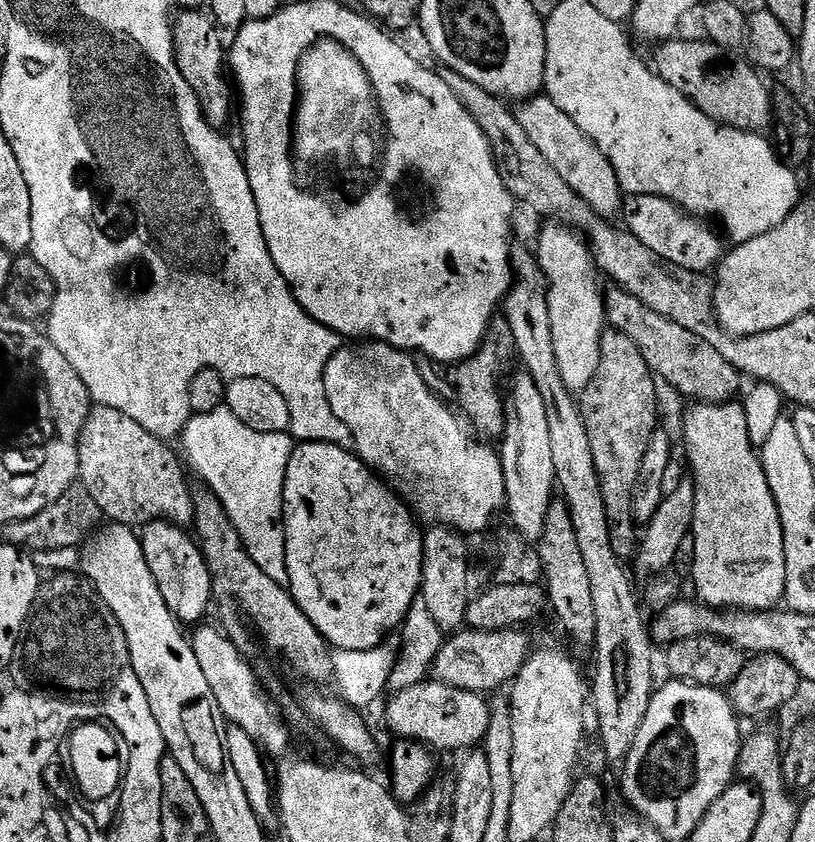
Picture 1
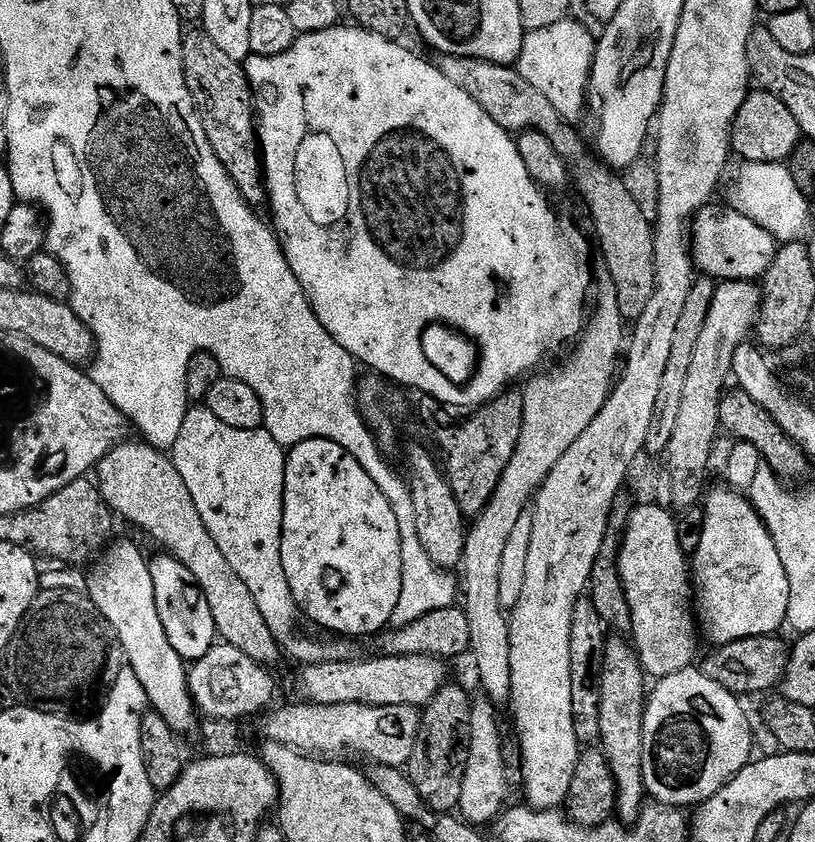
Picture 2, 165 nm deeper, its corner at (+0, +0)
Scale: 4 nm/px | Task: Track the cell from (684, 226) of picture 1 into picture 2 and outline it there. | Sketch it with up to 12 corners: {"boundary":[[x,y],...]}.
{"boundary":[[713,202],[690,225],[697,273],[759,281],[778,242]]}

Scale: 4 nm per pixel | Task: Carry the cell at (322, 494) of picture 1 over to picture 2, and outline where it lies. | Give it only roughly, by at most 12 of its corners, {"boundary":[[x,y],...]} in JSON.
{"boundary":[[338,442],[287,449],[282,570],[301,613],[372,636],[402,534]]}

